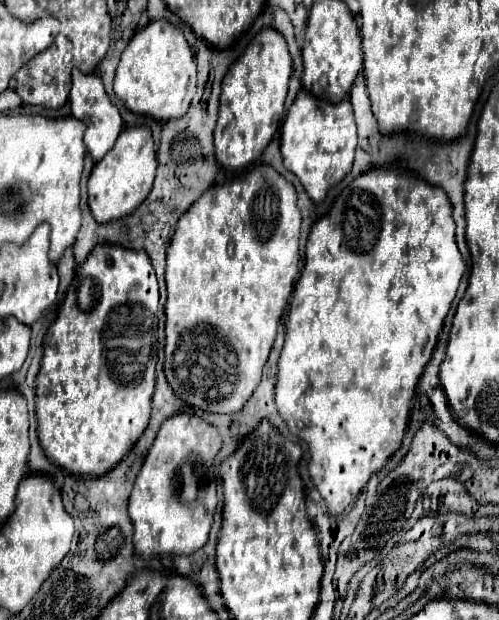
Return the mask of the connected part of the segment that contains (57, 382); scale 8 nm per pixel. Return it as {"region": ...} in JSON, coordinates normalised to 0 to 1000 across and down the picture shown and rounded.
{"region":[[[198,395],[182,411],[170,418],[170,424],[154,434],[150,447],[158,453],[142,453],[134,466],[134,479],[122,492],[118,511],[110,521],[98,527],[98,540],[90,550],[90,573],[82,579],[82,595],[74,602],[74,702],[78,715],[90,727],[90,734],[110,744],[118,753],[154,763],[154,766],[210,766],[222,760],[238,744],[259,731],[259,724],[271,718],[271,711],[283,705],[299,682],[299,666],[303,666],[303,640],[307,640],[307,624],[311,624],[311,582],[315,582],[315,556],[311,556],[311,531],[315,531],[315,502],[319,502],[319,460],[311,447],[307,424],[291,405],[263,405],[238,395]]]}

